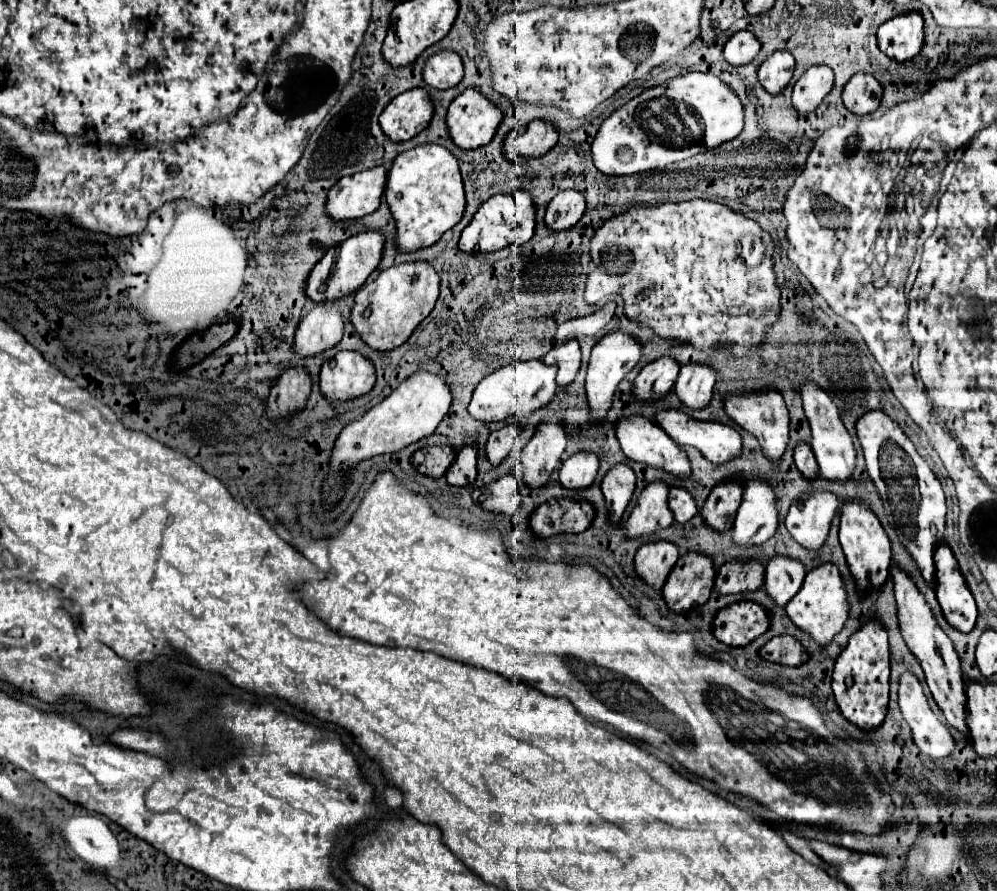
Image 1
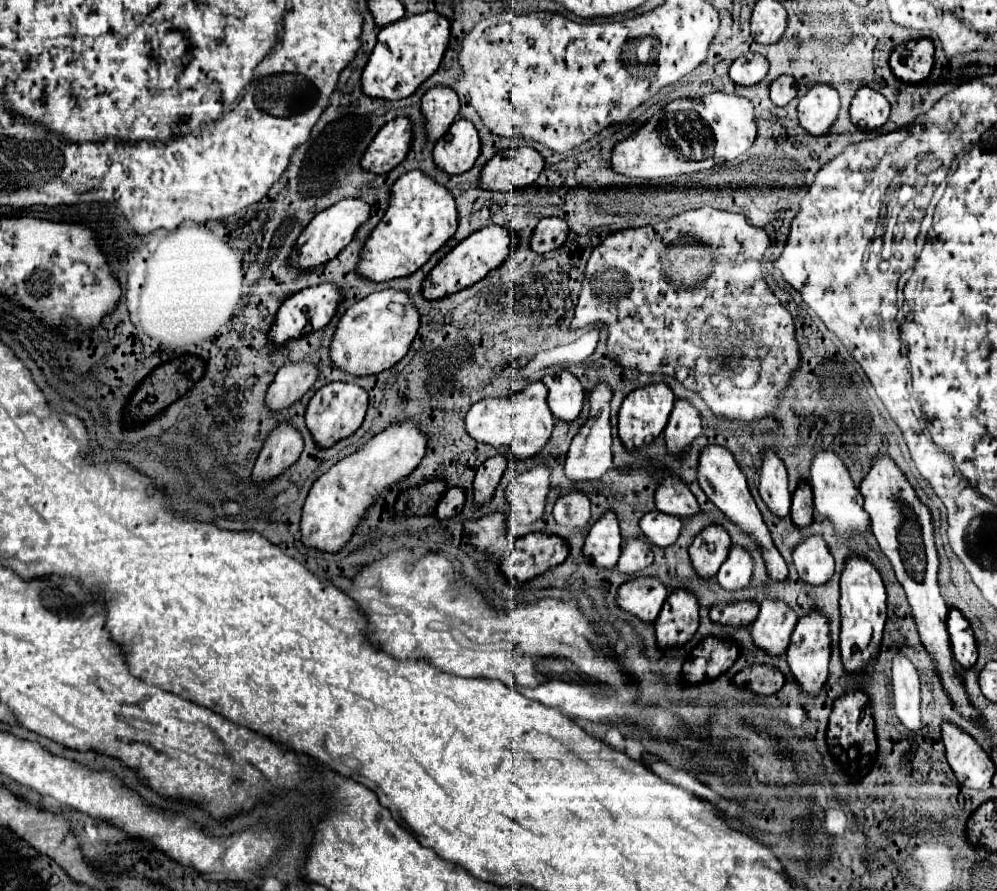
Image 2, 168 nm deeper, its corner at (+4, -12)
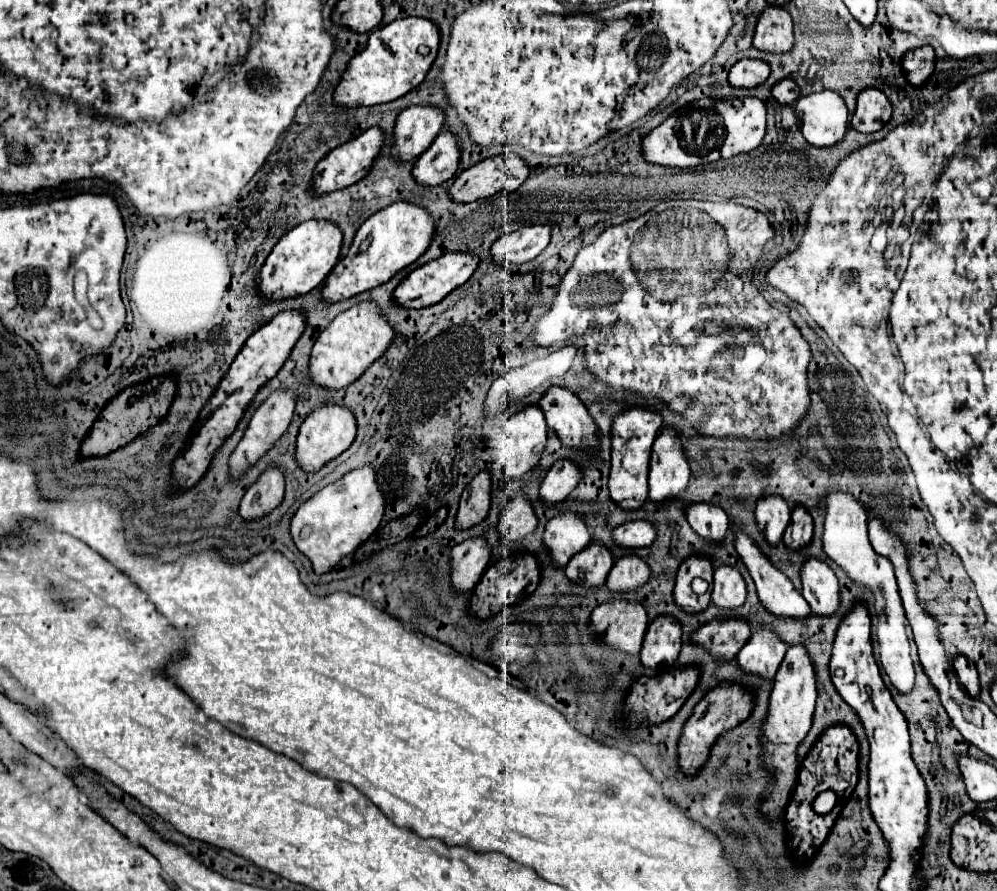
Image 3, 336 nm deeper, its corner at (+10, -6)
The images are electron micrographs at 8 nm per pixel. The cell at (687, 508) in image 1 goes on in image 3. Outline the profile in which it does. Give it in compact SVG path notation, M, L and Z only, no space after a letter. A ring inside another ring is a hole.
M647 519L627 521L613 531L613 539L621 547L649 547L655 541L655 537L657 529L653 521Z

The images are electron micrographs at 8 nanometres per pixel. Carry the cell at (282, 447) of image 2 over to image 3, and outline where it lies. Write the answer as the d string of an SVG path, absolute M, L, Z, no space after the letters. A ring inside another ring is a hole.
M269 465L259 479L245 491L241 505L239 505L239 515L243 519L259 519L273 511L285 491L285 481L283 481L283 471L277 465Z

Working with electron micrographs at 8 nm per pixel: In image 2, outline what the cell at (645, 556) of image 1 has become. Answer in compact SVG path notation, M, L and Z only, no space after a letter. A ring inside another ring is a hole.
M639 577L619 587L617 607L639 617L645 623L653 623L665 599L667 599L667 591L663 583L659 583L653 577Z

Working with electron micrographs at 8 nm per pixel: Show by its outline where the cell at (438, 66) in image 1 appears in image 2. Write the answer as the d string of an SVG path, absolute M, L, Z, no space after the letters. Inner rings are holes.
M433 87L421 99L421 111L425 117L425 135L431 143L439 141L459 113L457 93L449 87Z

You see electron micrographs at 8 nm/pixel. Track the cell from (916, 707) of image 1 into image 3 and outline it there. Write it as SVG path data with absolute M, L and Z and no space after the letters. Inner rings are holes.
M831 491L825 497L825 531L823 531L823 551L833 559L839 567L843 567L851 579L857 583L867 585L875 595L875 609L879 613L879 625L877 625L877 641L879 641L879 653L881 653L881 665L885 673L889 675L893 687L899 695L909 695L915 683L915 671L913 661L909 655L909 641L907 641L907 619L905 609L899 597L893 565L887 557L875 553L875 549L869 543L867 537L867 513L863 505L845 491Z

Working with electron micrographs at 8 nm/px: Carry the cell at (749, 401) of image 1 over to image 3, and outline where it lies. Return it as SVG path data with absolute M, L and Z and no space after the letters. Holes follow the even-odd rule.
M765 495L757 501L755 517L759 523L759 529L765 533L769 543L777 545L783 537L783 529L789 523L789 505L783 497L779 495Z

